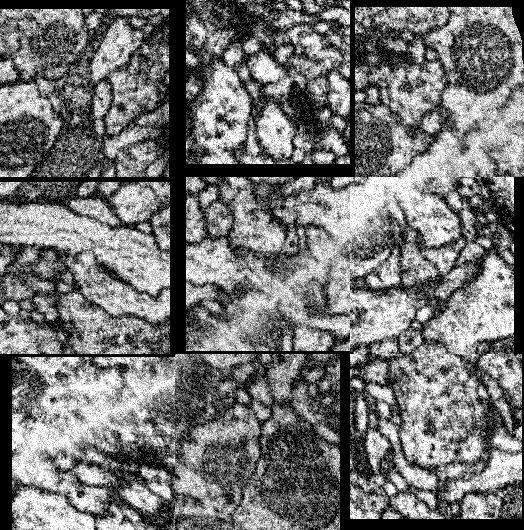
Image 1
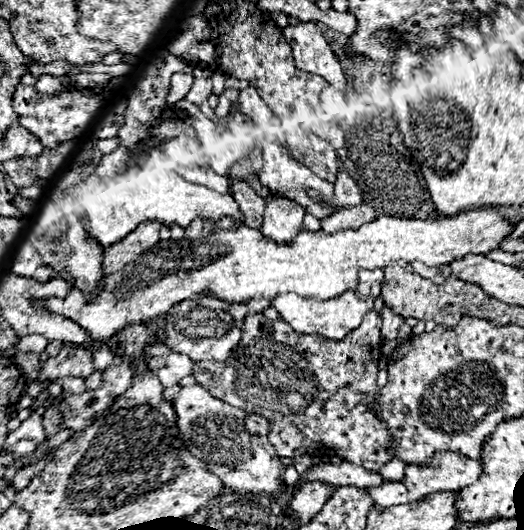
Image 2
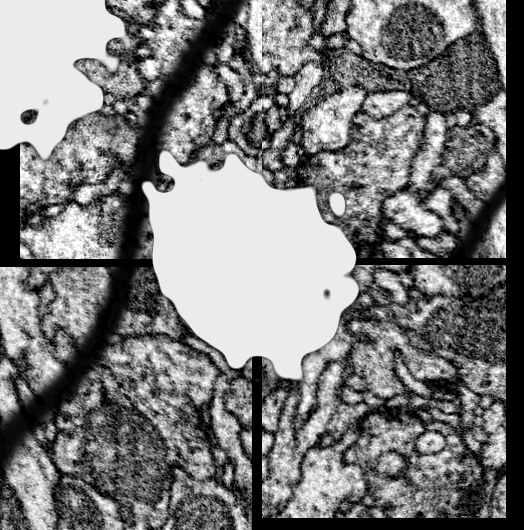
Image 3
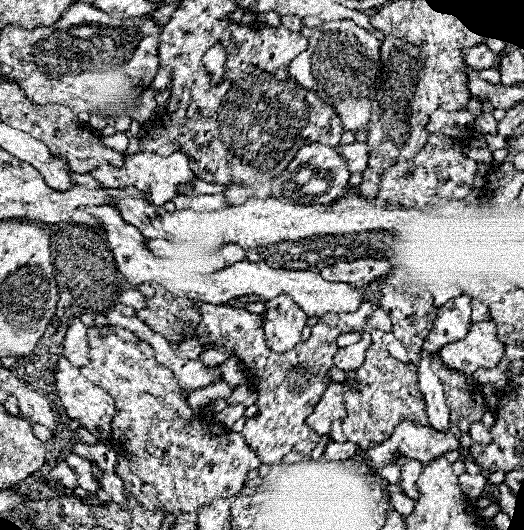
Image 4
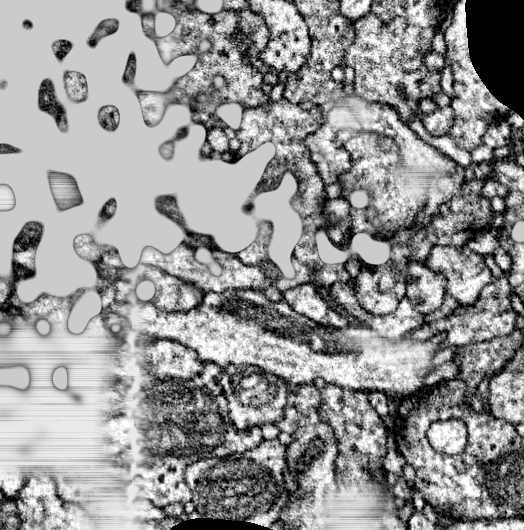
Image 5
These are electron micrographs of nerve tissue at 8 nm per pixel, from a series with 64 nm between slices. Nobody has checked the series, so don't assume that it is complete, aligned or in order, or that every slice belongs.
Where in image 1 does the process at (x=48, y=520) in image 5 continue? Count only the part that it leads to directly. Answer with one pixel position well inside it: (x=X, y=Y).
(x=39, y=515)

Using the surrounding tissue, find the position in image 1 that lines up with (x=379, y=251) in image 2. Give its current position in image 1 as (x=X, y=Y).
(x=68, y=237)

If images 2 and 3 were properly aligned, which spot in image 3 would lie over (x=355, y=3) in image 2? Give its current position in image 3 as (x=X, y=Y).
(x=289, y=70)

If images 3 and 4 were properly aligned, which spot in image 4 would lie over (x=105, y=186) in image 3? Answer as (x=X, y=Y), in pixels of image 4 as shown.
(x=386, y=514)

